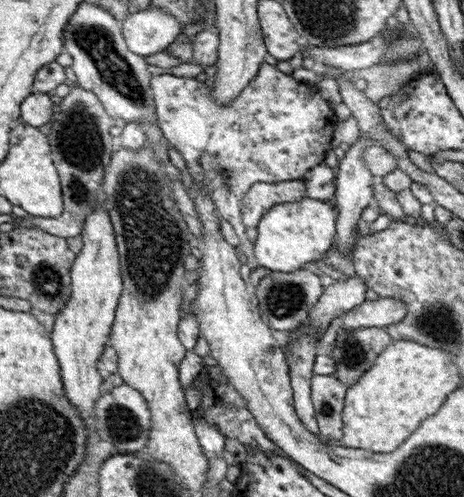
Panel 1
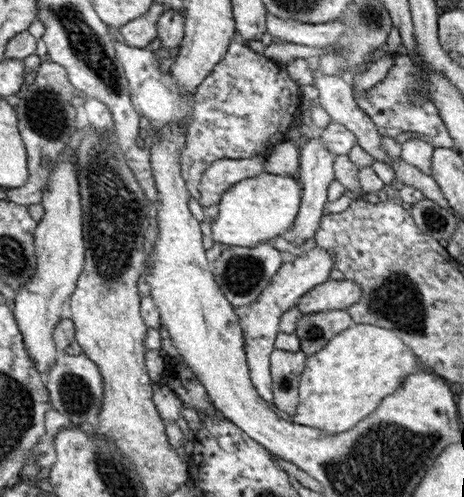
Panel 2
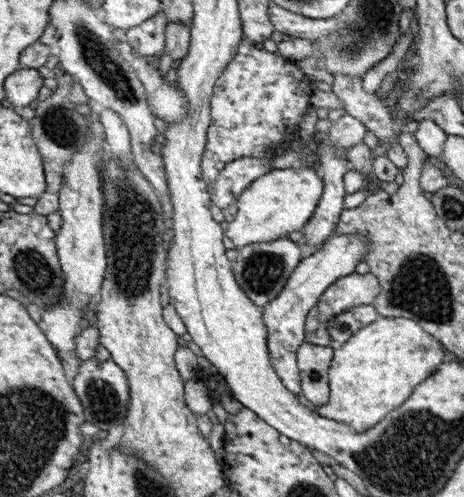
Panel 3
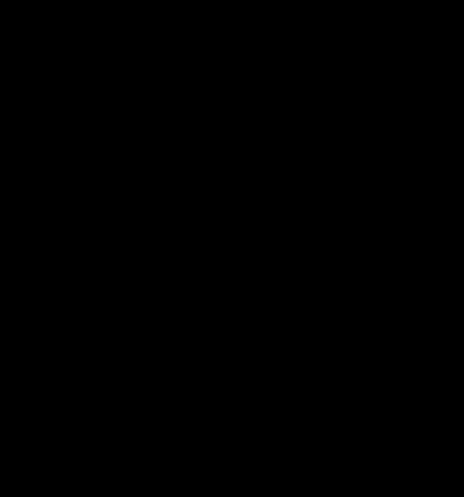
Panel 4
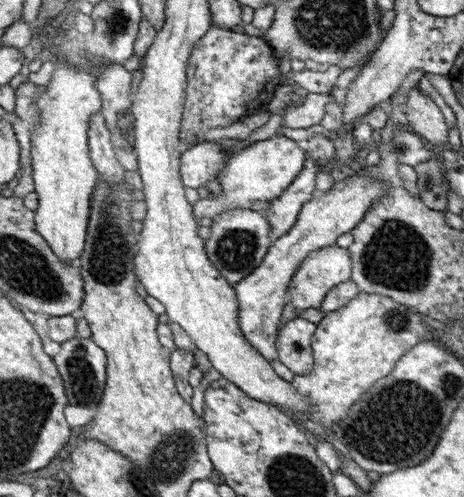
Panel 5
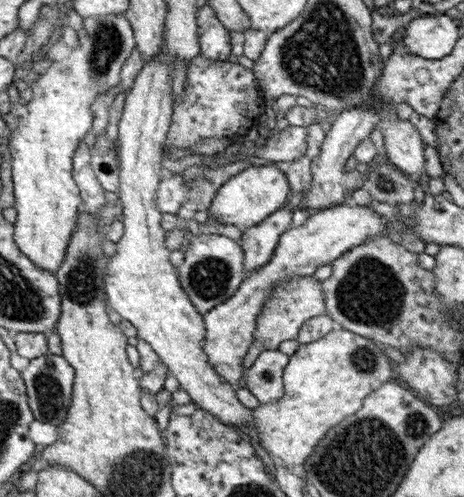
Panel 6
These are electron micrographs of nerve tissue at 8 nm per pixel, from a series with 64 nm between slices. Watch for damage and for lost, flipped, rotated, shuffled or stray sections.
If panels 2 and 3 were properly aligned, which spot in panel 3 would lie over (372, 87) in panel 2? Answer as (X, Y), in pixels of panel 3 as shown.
(387, 79)

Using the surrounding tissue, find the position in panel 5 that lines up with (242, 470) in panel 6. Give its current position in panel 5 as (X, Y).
(275, 439)

